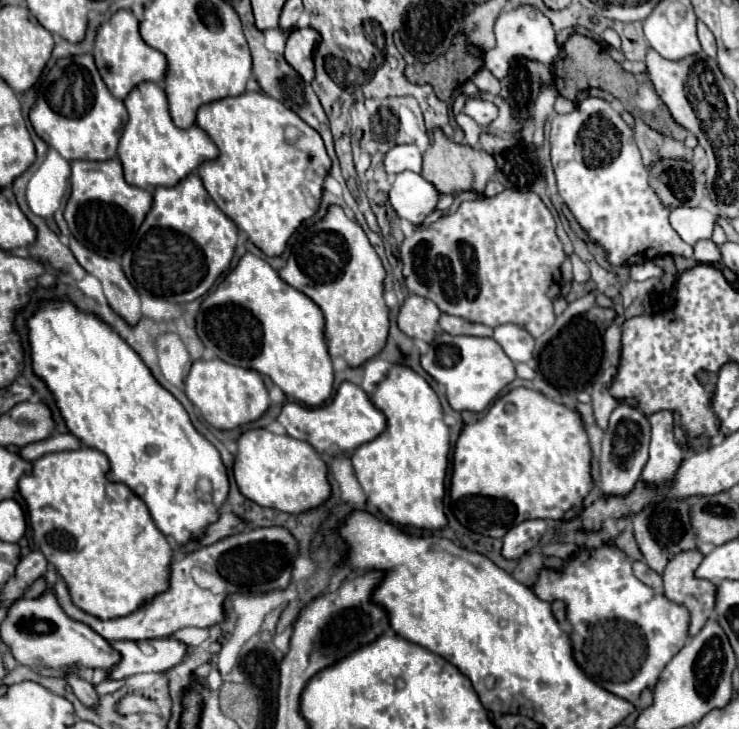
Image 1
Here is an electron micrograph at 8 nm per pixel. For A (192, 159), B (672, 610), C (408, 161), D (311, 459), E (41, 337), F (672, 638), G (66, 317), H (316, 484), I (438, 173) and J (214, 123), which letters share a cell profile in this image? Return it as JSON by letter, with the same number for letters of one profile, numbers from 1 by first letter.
{"A":1,"B":2,"C":3,"D":4,"E":5,"F":2,"G":5,"H":4,"I":6,"J":7}

